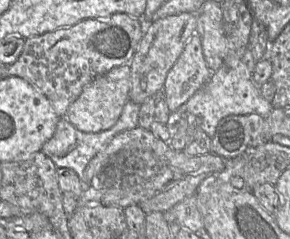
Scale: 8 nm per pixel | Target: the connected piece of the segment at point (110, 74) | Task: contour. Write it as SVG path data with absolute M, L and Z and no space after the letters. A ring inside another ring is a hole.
M128 64L112 68L87 84L78 98L68 107L65 118L78 130L97 133L111 128L119 119L130 92Z

